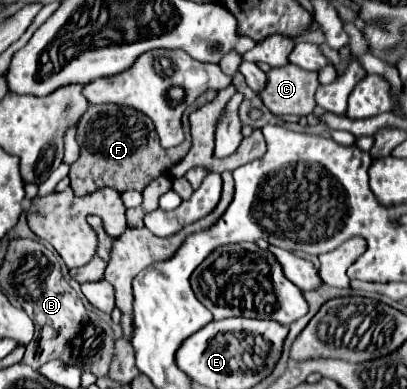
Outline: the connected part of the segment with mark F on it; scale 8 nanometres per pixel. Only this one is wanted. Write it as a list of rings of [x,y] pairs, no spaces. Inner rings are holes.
[[[90,105],[78,121],[76,141],[80,143],[80,157],[76,163],[70,165],[70,173],[68,173],[72,181],[72,191],[76,195],[86,195],[90,191],[96,191],[98,187],[114,187],[118,191],[124,189],[142,191],[150,181],[164,175],[174,163],[178,163],[188,153],[190,149],[188,113],[192,109],[194,107],[190,105],[184,111],[186,139],[178,147],[162,149],[154,125],[144,113],[124,105]]]

